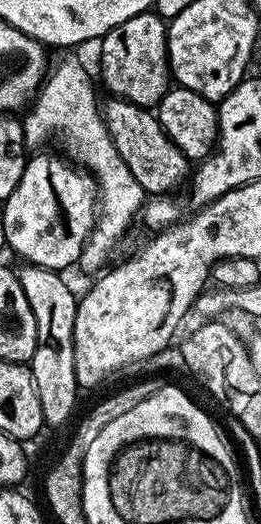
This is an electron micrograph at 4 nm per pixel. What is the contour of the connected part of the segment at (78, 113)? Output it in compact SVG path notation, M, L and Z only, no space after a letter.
M63 58L56 66L54 63L50 67L26 114L27 118L24 117L22 123L23 139L27 141L28 147L35 148L38 147L35 146L38 142L49 141L52 130L63 141L63 146L67 149L66 157L82 167L97 183L99 203L95 226L87 238L77 266L90 276L98 275L108 265L107 257L114 252L115 245L126 236L131 221L140 217L145 192L141 184L137 184L133 172L129 172L125 160L121 160L121 152L117 152L117 144L113 144L107 131L101 102L99 106L95 99L91 74L77 59Z

